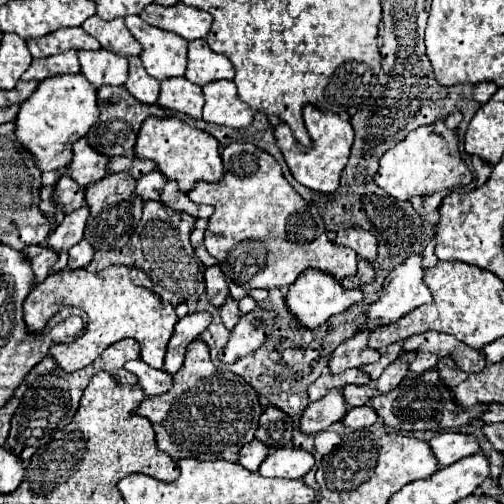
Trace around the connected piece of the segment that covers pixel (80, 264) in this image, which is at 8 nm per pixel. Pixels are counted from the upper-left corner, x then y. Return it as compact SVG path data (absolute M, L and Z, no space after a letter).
M81 240L79 244L75 244L75 246L69 250L69 262L67 262L65 268L69 268L69 270L85 268L85 266L91 262L93 254L95 254L95 252L93 252L91 244L87 244L87 240Z

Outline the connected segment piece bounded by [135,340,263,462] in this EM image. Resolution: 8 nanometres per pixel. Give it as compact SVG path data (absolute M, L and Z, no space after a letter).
M195 340L185 354L181 370L173 376L169 392L145 398L135 414L145 416L155 430L157 448L173 460L229 460L237 462L243 444L251 442L257 430L257 420L263 408L257 392L241 382L217 376L217 368L209 358L209 348L203 340Z

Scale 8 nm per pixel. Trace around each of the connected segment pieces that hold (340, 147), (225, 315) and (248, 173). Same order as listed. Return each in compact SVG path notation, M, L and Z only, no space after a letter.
M307 106L303 108L303 120L305 120L305 126L309 130L309 136L313 140L313 148L305 148L301 146L287 124L279 124L275 128L275 138L277 138L277 146L281 148L283 152L283 158L293 174L293 178L307 186L309 190L317 190L317 192L323 192L323 194L329 194L329 192L335 192L339 188L339 176L341 176L341 170L347 166L347 160L349 160L349 150L351 150L351 144L353 144L353 128L347 120L341 120L335 112L327 112L327 110L319 110L315 106Z
M227 298L225 304L219 308L221 310L221 322L225 324L225 328L233 330L233 326L239 322L241 314L239 314L239 308L237 308L237 302L233 298Z
M231 142L223 148L221 158L225 166L223 180L215 184L201 180L187 196L197 204L211 204L215 208L203 244L219 260L219 268L227 280L245 290L269 290L291 286L307 268L327 272L335 280L357 272L355 252L327 240L317 208L291 188L271 154L253 144Z

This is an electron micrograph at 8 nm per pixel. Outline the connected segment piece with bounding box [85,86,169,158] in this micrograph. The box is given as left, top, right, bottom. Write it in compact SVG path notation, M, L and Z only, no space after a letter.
M103 86L97 90L97 104L101 110L99 122L95 124L95 128L91 132L87 132L87 142L91 144L91 148L95 148L99 154L113 158L113 156L129 156L133 158L133 146L139 134L139 128L143 124L143 120L147 116L157 116L157 118L165 118L169 112L159 108L157 104L153 106L145 106L141 102L135 102L135 98L123 88L123 86Z

